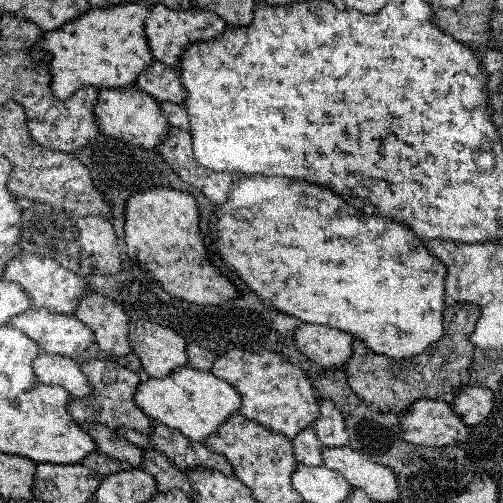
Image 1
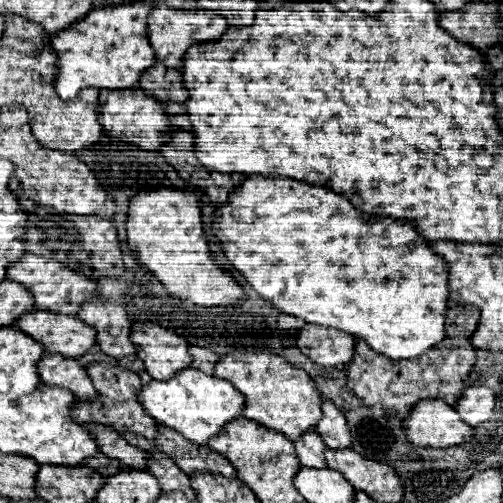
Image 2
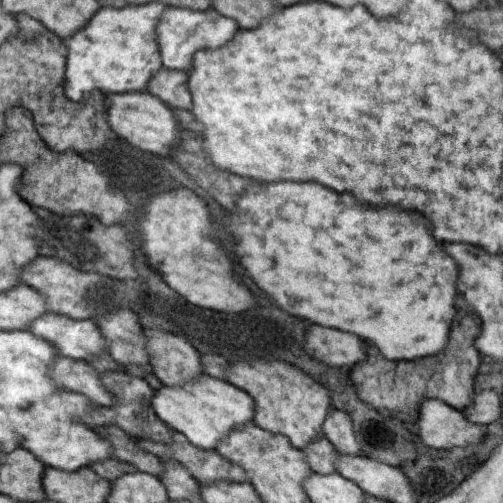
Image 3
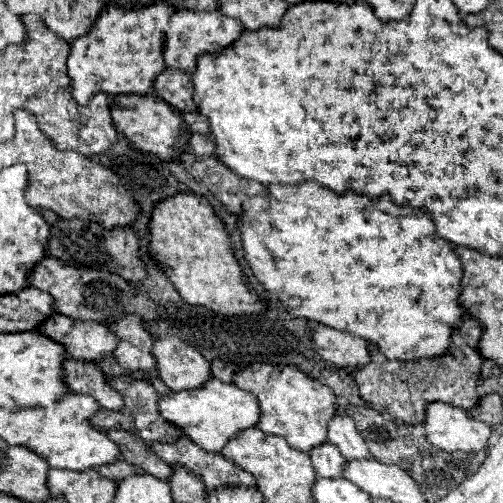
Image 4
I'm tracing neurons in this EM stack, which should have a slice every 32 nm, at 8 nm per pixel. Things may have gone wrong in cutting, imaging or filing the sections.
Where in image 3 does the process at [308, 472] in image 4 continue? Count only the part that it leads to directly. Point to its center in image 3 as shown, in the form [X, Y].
[278, 472]

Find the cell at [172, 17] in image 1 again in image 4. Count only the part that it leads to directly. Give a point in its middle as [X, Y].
[192, 33]

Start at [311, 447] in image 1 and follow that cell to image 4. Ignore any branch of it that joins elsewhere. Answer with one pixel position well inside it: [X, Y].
[329, 463]

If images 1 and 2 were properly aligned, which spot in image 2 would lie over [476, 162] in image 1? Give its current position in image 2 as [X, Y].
[476, 162]

